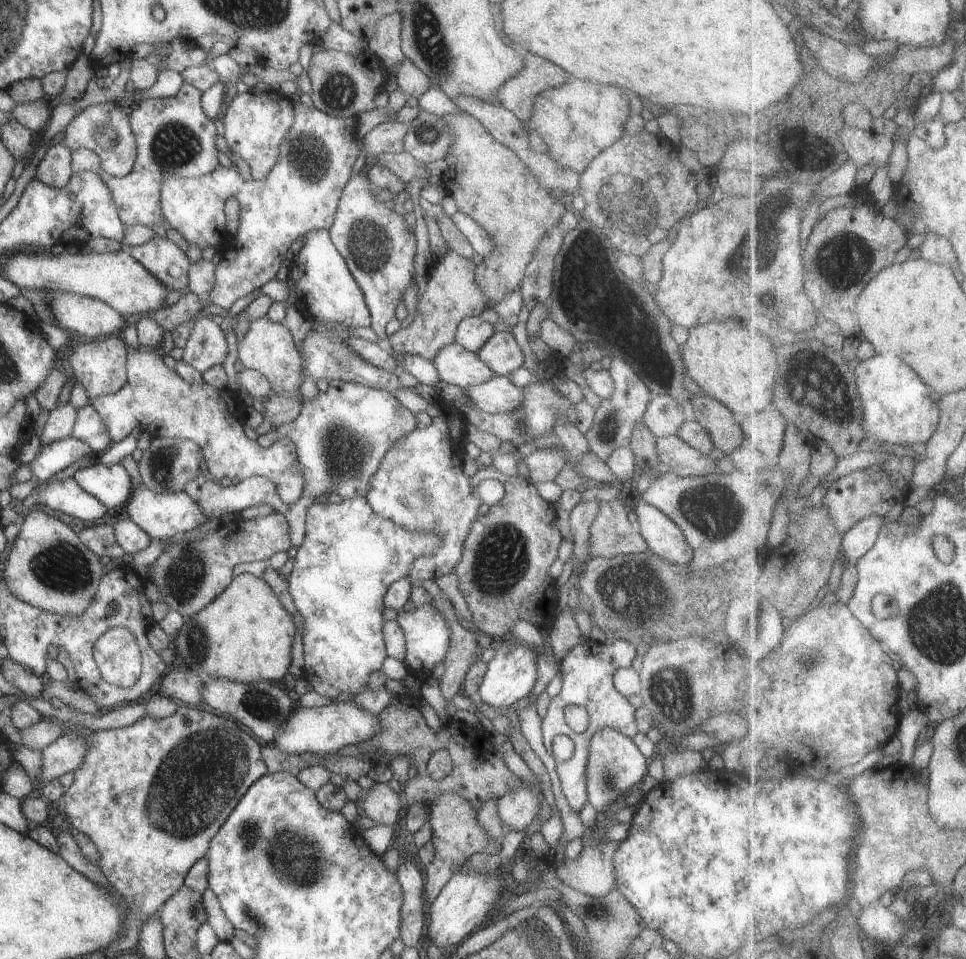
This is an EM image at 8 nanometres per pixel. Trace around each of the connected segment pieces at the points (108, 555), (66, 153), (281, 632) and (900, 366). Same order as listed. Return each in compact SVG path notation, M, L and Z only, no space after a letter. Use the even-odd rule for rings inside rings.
M110 524L90 526L78 532L80 541L101 560L108 561L122 558L126 552L118 545L115 531Z
M63 143L52 145L38 164L35 179L51 188L64 188L73 176L71 153L70 148Z
M245 573L232 578L222 594L185 621L171 646L176 650L179 665L203 677L248 684L278 682L291 665L294 636L293 617L280 604L268 582Z
M893 353L878 355L872 360L860 362L856 376L866 408L866 439L890 442L899 450L913 444L928 444L935 437L942 422L942 408L932 398L933 387L904 358Z

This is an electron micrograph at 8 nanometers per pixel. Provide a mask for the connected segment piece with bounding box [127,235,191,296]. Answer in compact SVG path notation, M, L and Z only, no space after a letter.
M152 236L148 242L127 249L129 254L140 262L154 278L160 280L168 289L188 294L188 256L168 238Z

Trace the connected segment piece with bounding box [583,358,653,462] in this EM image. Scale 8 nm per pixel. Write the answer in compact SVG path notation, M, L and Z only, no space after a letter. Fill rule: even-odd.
M614 358L608 372L614 382L614 392L608 400L602 400L602 404L594 410L593 424L583 434L588 442L588 450L602 462L606 462L610 454L618 448L629 447L632 430L636 424L643 422L648 402L653 397L642 378L636 376L636 370L632 370L632 366L622 358Z

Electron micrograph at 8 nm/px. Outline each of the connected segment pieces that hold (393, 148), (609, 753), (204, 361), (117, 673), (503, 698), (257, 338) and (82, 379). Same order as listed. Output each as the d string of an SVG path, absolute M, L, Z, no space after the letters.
M382 122L371 132L364 134L360 140L362 143L362 152L365 152L369 159L374 159L378 154L405 153L403 139L408 128L404 123Z
M609 727L598 730L590 738L590 746L588 746L587 803L596 810L599 816L606 814L618 806L636 785L643 782L649 763L650 761L642 755L630 737Z
M198 315L184 346L182 361L204 373L214 366L223 365L227 356L228 344L222 328L211 317Z
M112 628L93 647L93 658L102 678L118 688L134 686L141 676L140 648L128 628Z
M510 639L506 646L496 650L494 658L488 662L488 669L480 684L476 699L494 708L511 708L518 700L528 697L536 680L537 652L519 640Z
M262 316L250 322L249 329L244 338L238 341L238 362L245 369L256 370L266 376L275 395L296 396L300 395L302 380L302 356L295 346L290 330L283 323L273 322L269 317Z
M122 335L94 338L93 342L78 344L68 349L68 363L63 366L69 377L81 384L91 401L98 396L114 394L121 390L127 382L127 358L128 350L126 340Z

